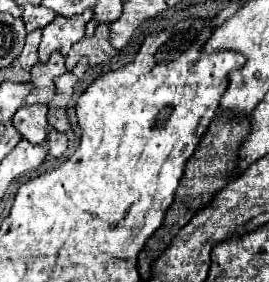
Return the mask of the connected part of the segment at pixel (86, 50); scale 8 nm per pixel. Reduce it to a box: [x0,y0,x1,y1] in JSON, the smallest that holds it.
[66,25,118,71]

